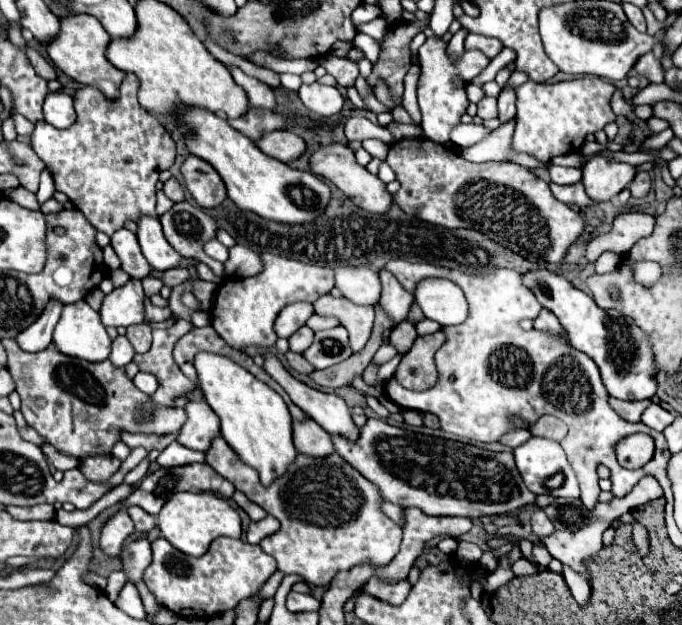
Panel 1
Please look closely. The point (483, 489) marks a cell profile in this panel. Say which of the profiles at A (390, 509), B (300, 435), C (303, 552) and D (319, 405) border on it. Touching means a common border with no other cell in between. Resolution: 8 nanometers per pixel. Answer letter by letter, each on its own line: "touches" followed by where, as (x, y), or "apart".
A: touches (395, 503)
B: touches (332, 443)
C: touches (361, 474)
D: touches (346, 436)

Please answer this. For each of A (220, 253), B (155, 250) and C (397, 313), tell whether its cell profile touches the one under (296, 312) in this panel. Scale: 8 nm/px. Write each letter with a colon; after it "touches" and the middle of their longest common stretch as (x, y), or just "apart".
A: apart
B: apart
C: apart

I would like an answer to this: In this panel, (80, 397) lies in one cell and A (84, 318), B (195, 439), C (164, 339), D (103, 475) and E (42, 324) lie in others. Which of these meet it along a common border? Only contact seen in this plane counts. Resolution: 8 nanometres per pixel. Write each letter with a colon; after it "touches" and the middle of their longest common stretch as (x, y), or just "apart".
A: touches (77, 357)
B: touches (185, 418)
C: touches (159, 405)
D: touches (95, 455)
E: touches (29, 351)

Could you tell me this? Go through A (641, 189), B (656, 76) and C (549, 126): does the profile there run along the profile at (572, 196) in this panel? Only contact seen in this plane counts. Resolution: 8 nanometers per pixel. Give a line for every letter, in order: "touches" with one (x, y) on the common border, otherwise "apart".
A: apart
B: apart
C: apart

